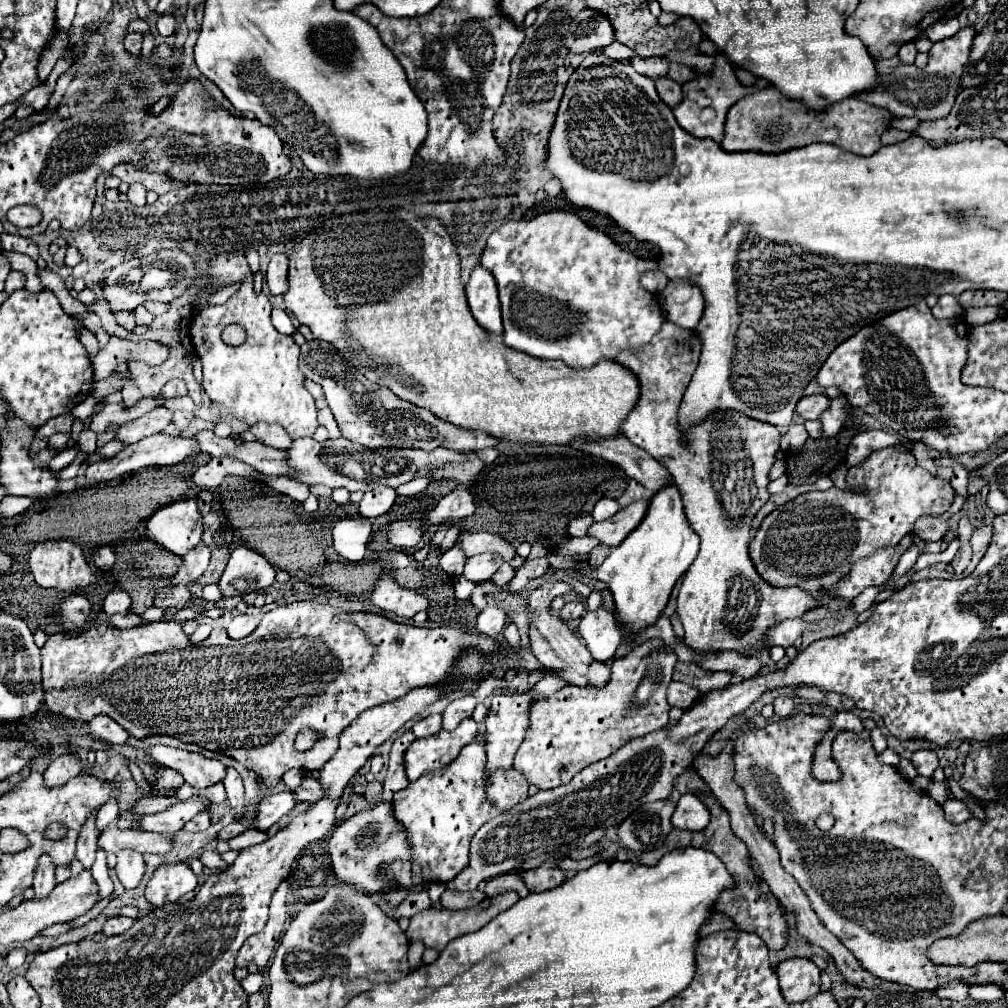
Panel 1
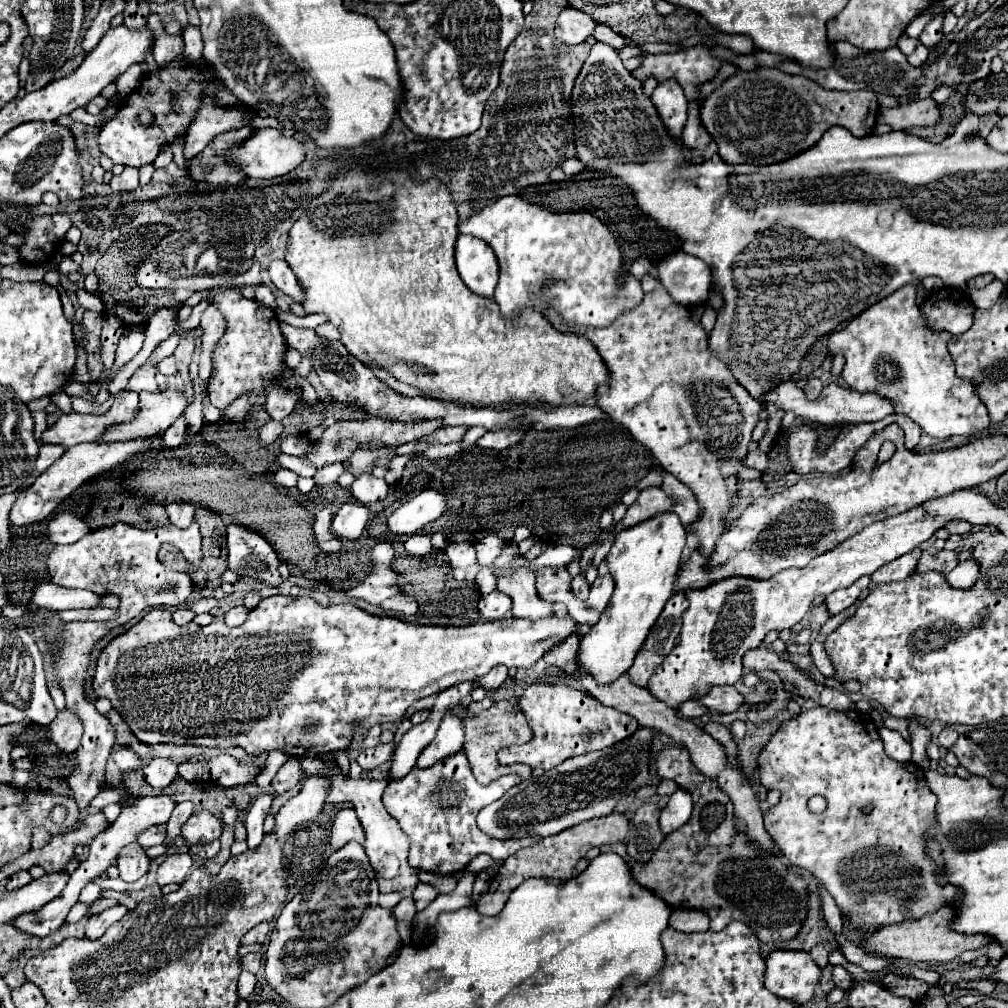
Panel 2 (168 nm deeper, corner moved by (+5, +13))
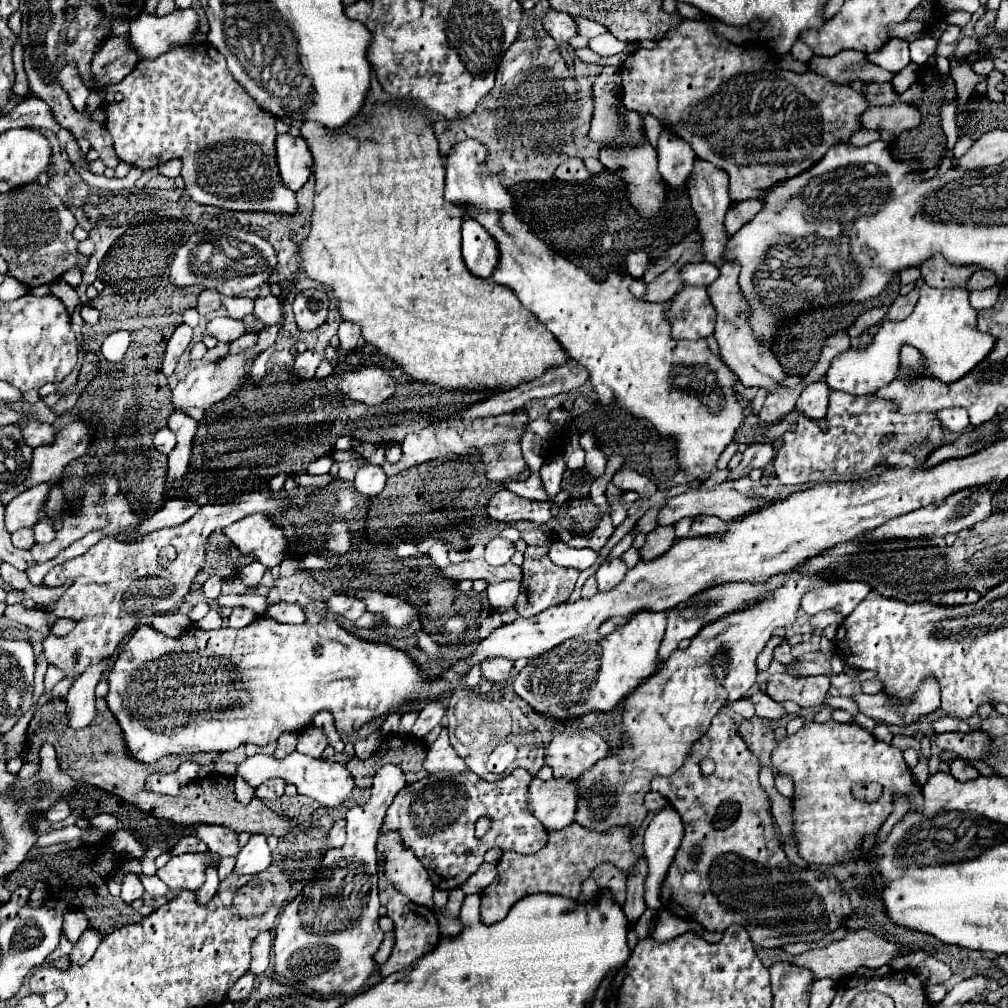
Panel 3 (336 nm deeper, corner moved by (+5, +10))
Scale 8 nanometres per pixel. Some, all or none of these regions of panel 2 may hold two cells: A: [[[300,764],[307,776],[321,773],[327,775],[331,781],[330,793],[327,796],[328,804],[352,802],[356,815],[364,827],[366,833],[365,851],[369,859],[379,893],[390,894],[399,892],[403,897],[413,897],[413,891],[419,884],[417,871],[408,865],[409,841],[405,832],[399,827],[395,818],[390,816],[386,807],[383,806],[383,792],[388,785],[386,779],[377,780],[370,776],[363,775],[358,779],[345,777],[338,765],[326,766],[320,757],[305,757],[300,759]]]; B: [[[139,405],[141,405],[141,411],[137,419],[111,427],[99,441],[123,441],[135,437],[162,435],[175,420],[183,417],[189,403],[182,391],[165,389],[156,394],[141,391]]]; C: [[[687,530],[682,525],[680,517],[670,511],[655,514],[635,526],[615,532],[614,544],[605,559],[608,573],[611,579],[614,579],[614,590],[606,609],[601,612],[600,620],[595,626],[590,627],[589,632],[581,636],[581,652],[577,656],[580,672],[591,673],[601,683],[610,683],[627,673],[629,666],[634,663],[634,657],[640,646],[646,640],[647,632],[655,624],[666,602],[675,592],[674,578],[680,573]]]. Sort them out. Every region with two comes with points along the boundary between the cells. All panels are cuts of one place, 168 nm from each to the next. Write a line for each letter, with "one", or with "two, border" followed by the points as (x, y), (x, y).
A: one
B: one
C: one

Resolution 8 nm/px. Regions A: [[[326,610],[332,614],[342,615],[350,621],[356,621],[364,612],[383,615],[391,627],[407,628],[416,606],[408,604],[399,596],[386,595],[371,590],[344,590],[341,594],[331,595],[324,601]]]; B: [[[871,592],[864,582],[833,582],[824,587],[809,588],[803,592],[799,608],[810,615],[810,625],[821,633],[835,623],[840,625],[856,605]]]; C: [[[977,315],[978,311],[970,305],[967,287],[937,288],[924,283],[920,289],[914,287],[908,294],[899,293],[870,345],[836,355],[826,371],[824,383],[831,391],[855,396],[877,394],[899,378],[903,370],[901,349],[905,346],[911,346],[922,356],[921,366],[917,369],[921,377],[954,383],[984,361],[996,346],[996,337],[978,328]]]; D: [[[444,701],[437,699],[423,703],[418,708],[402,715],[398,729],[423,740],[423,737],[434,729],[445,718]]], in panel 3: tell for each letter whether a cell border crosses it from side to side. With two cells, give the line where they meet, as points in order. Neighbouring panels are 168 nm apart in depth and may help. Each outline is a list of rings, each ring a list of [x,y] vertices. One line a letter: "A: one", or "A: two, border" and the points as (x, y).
A: two, border (341, 594), (360, 598), (364, 602), (367, 611)
B: two, border (810, 616), (816, 612), (831, 609), (843, 618)
C: two, border (919, 289), (918, 298), (905, 318), (901, 320), (886, 319)
D: two, border (418, 708), (417, 719), (409, 732)

